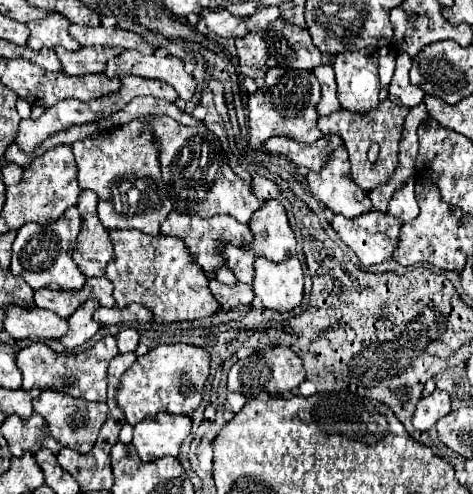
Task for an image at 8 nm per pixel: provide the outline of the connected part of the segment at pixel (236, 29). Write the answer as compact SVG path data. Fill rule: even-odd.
M203 10L201 18L205 20L207 28L223 38L237 38L247 34L247 20L229 14L229 10Z

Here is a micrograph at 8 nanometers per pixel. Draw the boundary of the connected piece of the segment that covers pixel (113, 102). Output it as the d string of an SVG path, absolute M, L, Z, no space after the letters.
M125 76L123 86L117 92L107 96L107 102L109 102L107 114L115 114L117 110L127 106L137 96L157 96L157 98L165 98L165 100L171 100L171 102L177 100L177 92L173 90L173 86L169 86L169 84L161 82L161 80Z

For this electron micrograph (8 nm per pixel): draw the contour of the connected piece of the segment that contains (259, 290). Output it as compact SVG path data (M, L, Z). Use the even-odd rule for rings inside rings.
M297 256L275 264L267 258L255 260L255 296L265 308L291 312L303 300L303 270Z

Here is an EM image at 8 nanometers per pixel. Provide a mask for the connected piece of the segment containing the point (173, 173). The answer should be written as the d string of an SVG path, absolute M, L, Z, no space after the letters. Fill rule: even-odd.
M143 116L141 120L151 120L153 124L155 140L161 148L163 180L171 190L175 210L199 218L227 214L233 216L237 222L247 224L253 212L261 208L261 202L255 198L253 190L231 170L219 138L213 136L209 128L187 128L169 116Z

